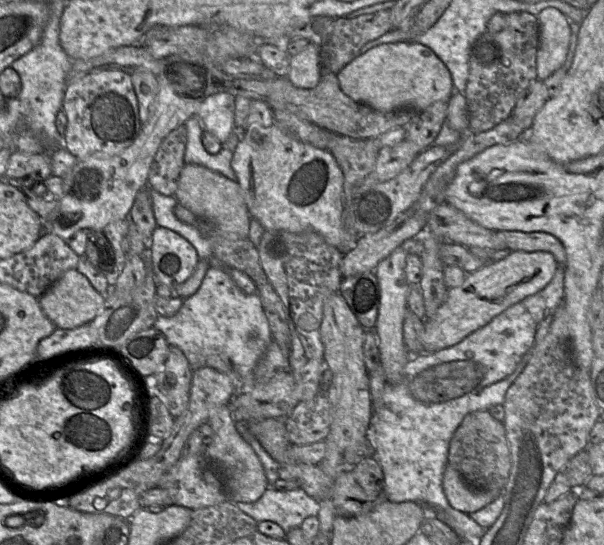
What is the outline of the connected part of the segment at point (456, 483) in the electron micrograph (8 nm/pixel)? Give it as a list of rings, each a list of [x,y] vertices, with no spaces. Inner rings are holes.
[[[447,465],[444,470],[443,490],[451,506],[466,514],[482,509],[502,494],[501,490],[471,487],[451,465]]]

